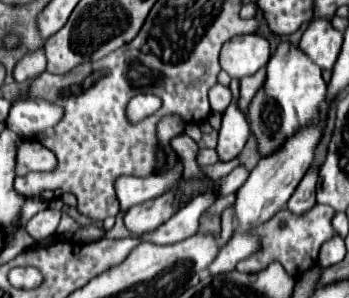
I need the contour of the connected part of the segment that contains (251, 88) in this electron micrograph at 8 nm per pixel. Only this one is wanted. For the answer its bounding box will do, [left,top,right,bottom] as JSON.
[238,68,266,114]

